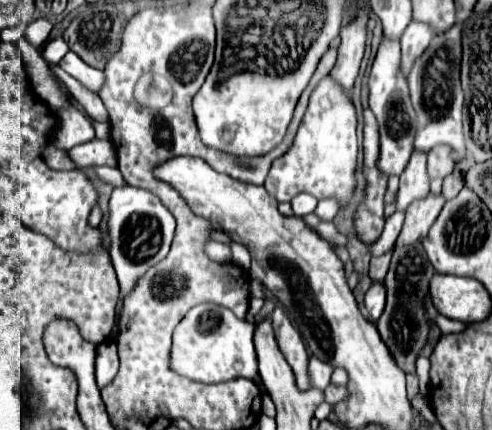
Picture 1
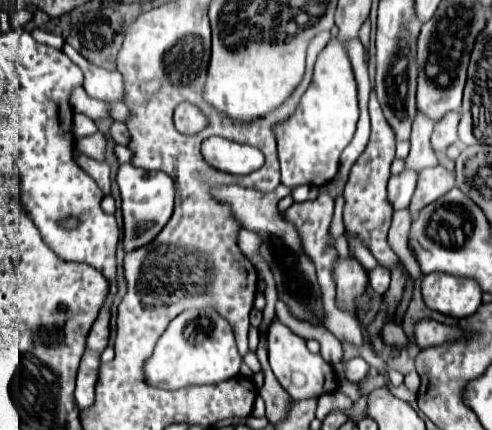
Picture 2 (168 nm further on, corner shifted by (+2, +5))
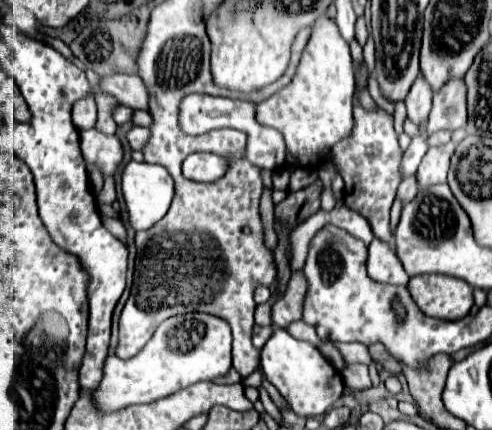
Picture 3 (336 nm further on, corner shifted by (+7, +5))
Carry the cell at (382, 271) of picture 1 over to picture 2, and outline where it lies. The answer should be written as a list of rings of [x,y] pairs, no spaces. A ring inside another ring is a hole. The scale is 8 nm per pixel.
[[[409,210],[397,212],[397,214],[393,216],[387,242],[389,242],[389,246],[393,248],[393,252],[399,256],[399,260],[405,264],[405,268],[411,272],[411,278],[413,278],[413,280],[419,280],[419,278],[421,278],[419,264],[417,264],[417,260],[413,258],[413,254],[411,254],[409,248],[407,248],[407,234],[409,234],[411,222],[413,222],[413,218],[411,218]]]

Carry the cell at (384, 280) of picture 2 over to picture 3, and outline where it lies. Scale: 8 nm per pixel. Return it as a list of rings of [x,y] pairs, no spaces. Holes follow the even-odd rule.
[[[374,238],[372,244],[368,246],[368,276],[376,282],[404,284],[404,286],[410,280],[390,244],[380,242],[378,238]]]

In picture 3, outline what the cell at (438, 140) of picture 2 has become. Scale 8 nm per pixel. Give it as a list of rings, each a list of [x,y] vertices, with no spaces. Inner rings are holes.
[[[450,78],[438,92],[434,92],[434,104],[430,110],[430,118],[428,118],[428,132],[436,132],[436,130],[456,130],[462,128],[466,124],[468,112],[466,112],[466,86],[464,86],[464,78]]]

